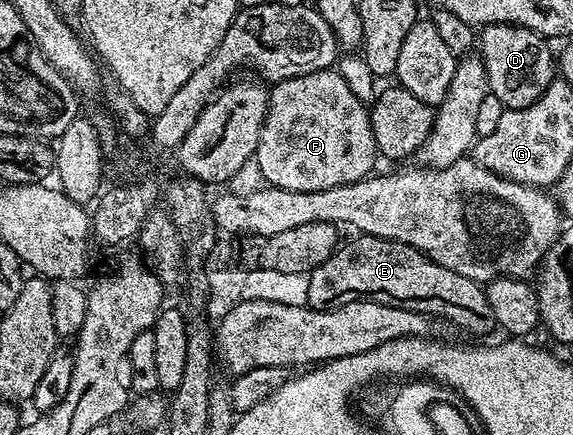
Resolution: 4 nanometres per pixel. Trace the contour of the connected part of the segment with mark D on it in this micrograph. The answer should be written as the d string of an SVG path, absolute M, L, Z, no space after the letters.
M498 22L485 27L480 34L480 57L486 69L486 85L489 93L495 94L507 110L519 110L537 102L546 93L556 78L556 62L546 51L547 43L541 34L523 26Z

